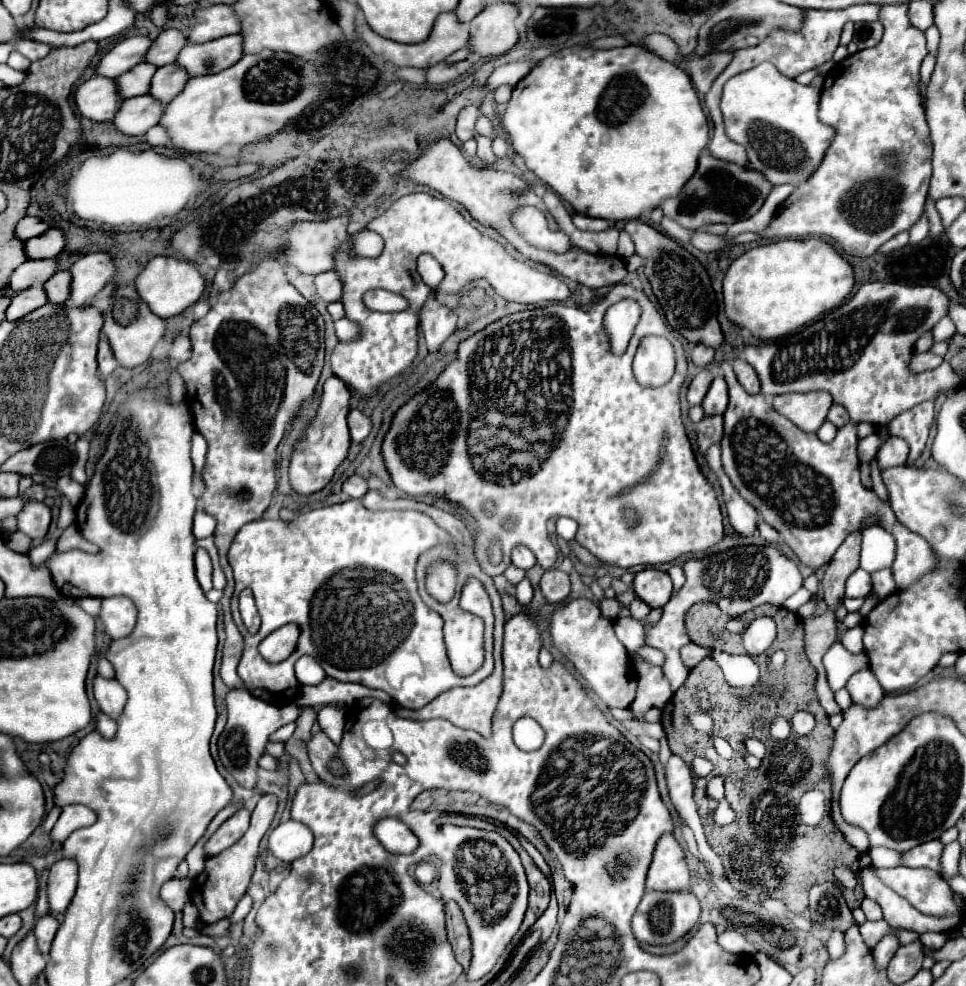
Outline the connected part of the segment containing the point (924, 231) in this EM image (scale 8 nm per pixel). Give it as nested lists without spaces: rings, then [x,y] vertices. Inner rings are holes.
[[[922,213],[922,217],[910,227],[910,243],[918,243],[922,241],[930,231],[930,223],[928,223],[928,215]]]

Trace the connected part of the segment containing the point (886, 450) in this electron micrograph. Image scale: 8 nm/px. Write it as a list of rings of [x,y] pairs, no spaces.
[[[890,437],[878,451],[878,465],[886,469],[890,465],[904,465],[908,457],[908,443],[902,437]]]

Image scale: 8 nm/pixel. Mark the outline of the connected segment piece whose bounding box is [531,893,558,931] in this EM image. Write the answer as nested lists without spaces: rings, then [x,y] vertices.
[[[554,893],[551,894],[550,902],[546,911],[537,919],[536,923],[531,927],[531,931],[542,930],[547,928],[548,931],[553,931],[557,923],[557,900]]]

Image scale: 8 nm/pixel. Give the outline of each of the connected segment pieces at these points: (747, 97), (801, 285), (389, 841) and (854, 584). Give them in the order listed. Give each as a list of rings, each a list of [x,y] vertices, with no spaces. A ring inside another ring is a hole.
[[[770,63],[756,65],[754,69],[732,77],[724,85],[724,95],[722,95],[722,103],[720,103],[720,109],[724,113],[726,135],[732,141],[746,147],[748,159],[754,165],[754,169],[758,173],[762,173],[772,185],[790,183],[796,187],[802,185],[804,181],[808,181],[810,175],[814,173],[814,169],[818,169],[818,165],[822,163],[822,159],[836,135],[834,127],[824,125],[818,119],[818,107],[820,107],[820,89],[818,87],[804,87],[804,85],[796,83],[794,79],[780,75],[778,69],[774,69],[774,65],[770,65]]]
[[[780,239],[768,245],[754,247],[742,257],[732,261],[724,277],[724,309],[732,323],[746,327],[754,337],[778,339],[796,327],[808,323],[824,311],[830,311],[852,293],[854,289],[854,267],[848,259],[834,249],[832,243],[822,239]]]
[[[392,817],[382,819],[382,823],[376,825],[376,837],[390,853],[410,855],[420,845],[418,837],[410,831],[410,827],[400,819],[392,819]]]
[[[858,569],[846,581],[846,597],[866,597],[872,593],[872,577],[868,571]]]

